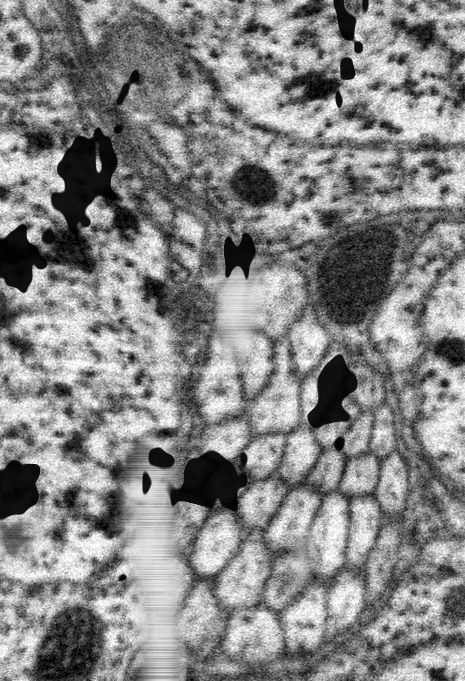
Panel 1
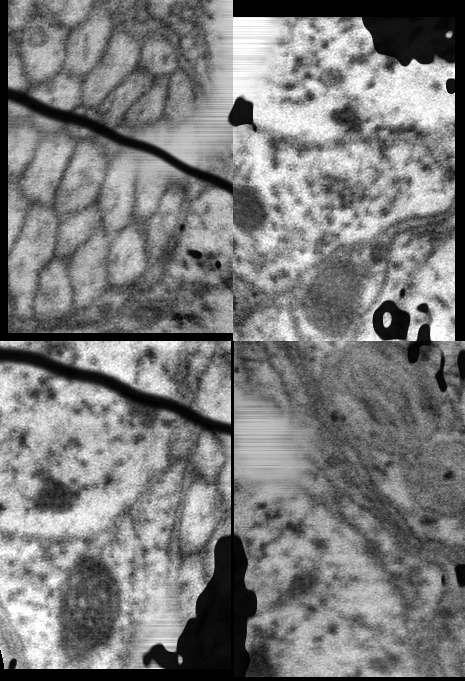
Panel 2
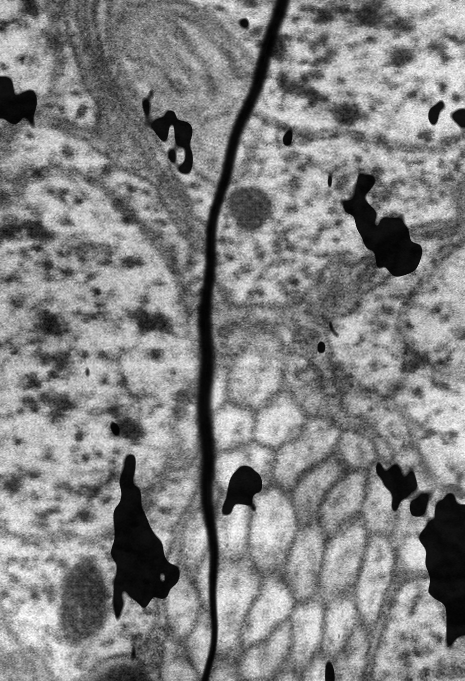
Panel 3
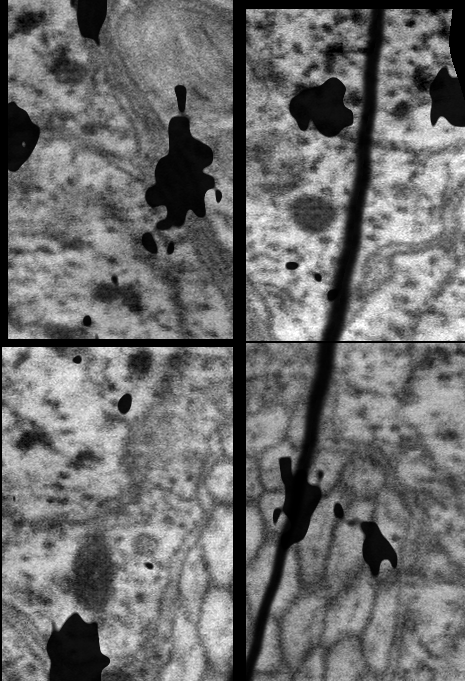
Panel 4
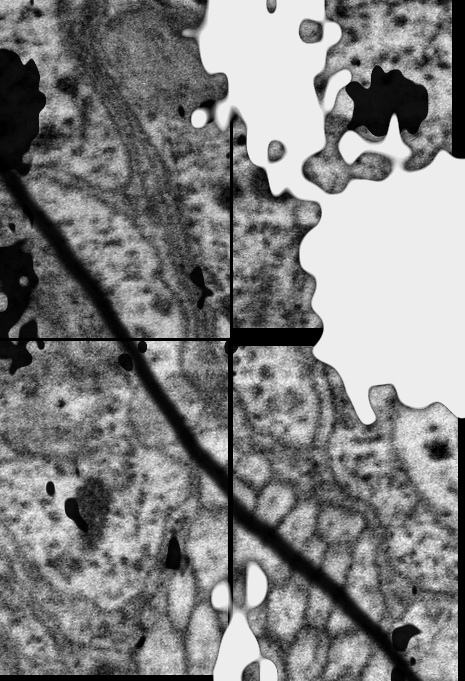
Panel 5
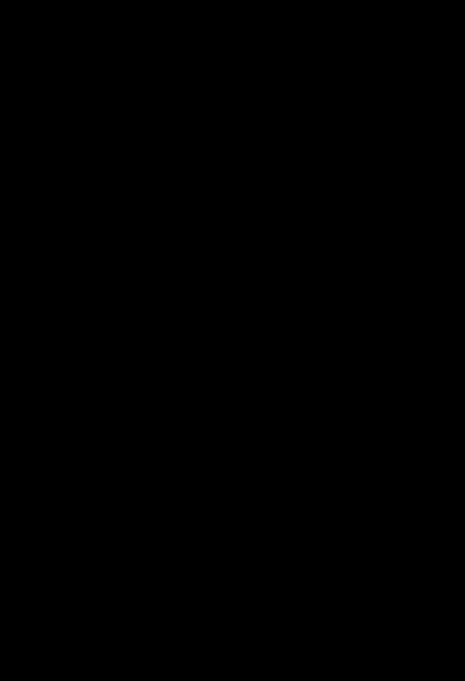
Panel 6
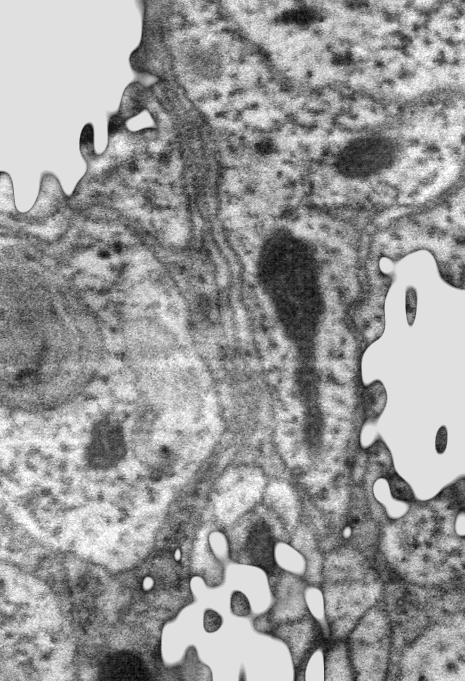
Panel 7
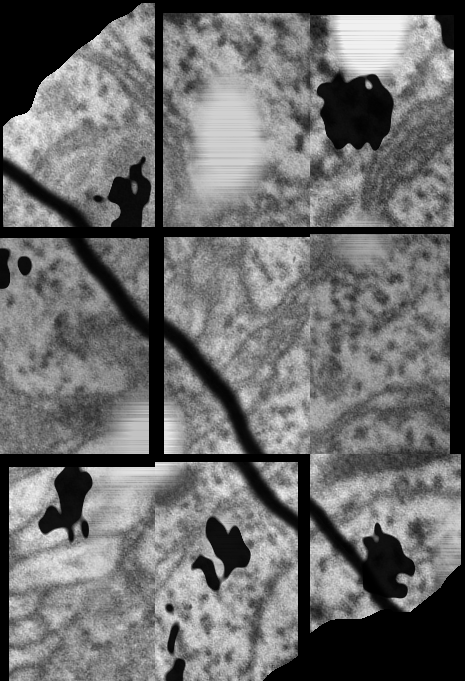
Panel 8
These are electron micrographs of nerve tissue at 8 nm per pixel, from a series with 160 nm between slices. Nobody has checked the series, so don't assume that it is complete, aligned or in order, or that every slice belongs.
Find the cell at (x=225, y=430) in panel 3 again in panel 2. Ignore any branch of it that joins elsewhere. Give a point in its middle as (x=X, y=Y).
(x=43, y=47)

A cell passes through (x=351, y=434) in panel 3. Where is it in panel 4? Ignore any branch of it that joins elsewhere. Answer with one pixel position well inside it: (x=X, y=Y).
(x=363, y=478)

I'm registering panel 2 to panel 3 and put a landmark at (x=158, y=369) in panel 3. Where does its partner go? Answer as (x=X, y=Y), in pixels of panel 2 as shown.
(x=142, y=350)

